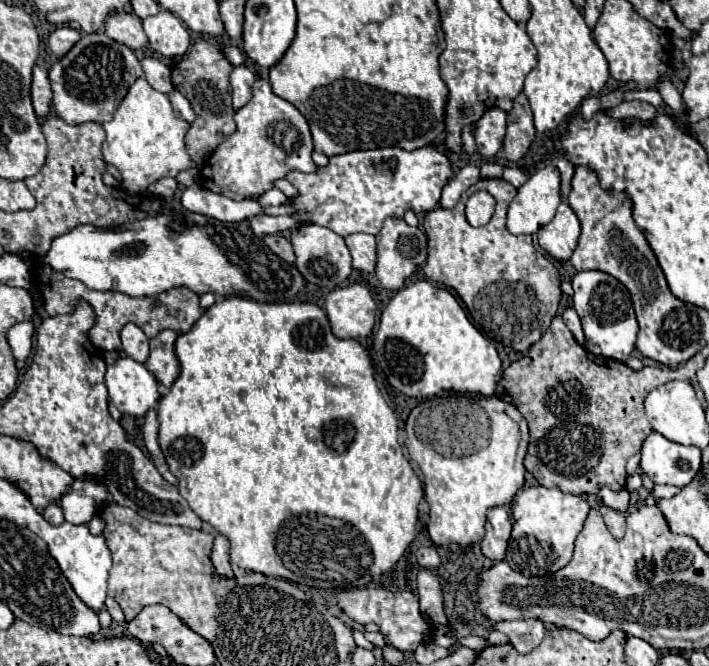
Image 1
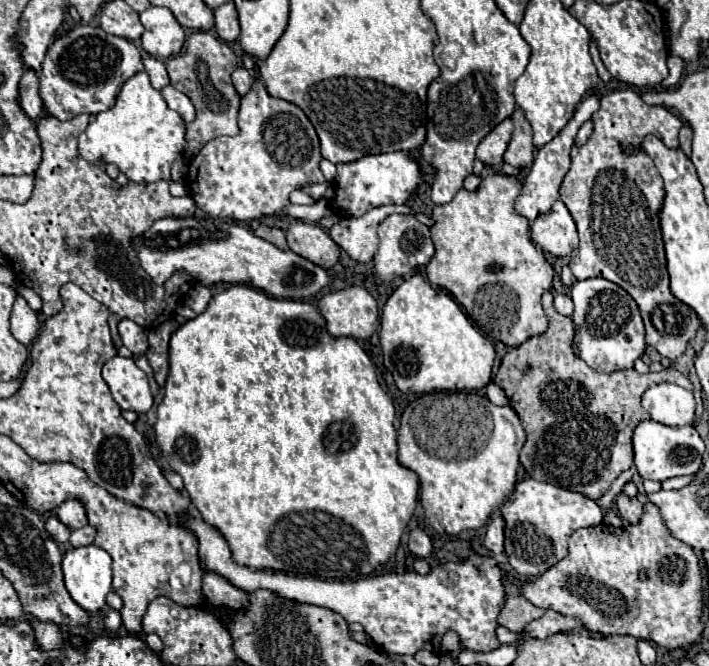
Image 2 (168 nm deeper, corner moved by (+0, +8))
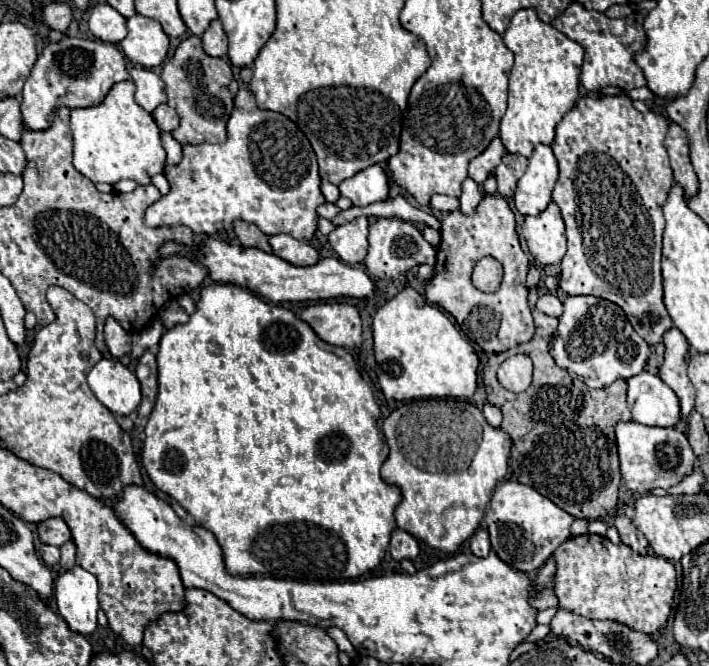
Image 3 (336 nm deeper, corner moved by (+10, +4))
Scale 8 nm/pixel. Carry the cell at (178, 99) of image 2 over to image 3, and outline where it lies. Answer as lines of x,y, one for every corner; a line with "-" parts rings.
160,105
154,113
152,113
156,125
162,129
162,131
172,131
178,127
178,115
168,107
168,105

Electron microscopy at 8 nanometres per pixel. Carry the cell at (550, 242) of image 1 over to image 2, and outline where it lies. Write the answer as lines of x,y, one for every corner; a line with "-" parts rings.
556,201
552,209
540,215
532,227
532,241
542,247
542,251
556,257
566,257
578,245
576,223
562,201

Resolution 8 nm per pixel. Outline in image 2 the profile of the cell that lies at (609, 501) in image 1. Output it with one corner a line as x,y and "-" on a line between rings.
620,493
616,497
616,507
618,507
618,513
624,521
638,523
640,513
642,513
642,503
636,497
626,497
624,493

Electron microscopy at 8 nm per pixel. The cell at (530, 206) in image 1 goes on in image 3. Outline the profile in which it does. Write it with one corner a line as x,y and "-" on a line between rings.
536,145
526,173
518,181
514,205
522,215
538,215
552,201
552,189
558,179
558,163
550,145

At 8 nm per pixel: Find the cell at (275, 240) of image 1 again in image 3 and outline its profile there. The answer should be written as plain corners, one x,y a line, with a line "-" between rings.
236,221
232,223
232,229
244,247
256,247
264,253
272,253
272,247
268,245
268,235
264,235
256,225
246,221

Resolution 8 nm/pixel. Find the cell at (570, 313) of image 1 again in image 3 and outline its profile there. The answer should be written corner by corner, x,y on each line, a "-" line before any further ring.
544,293
536,301
536,309
542,311
542,313
546,313
546,315
560,317
562,315
562,301
558,299
556,293

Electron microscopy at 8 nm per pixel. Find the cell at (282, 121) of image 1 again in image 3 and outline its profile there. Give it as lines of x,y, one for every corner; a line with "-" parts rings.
240,87
234,97
234,111
228,119
226,129
228,139
222,145
184,145
182,161
178,165
166,165
164,175
170,183
170,191
158,203
148,207
144,223
148,227
186,225
198,235
214,235
220,231
228,231
232,227
232,221
244,219
246,223
254,223
266,235
288,233
296,239
312,239
318,229
316,209
326,201
320,191
316,155
304,133
288,117
274,111
258,109
254,103
254,95
246,87

